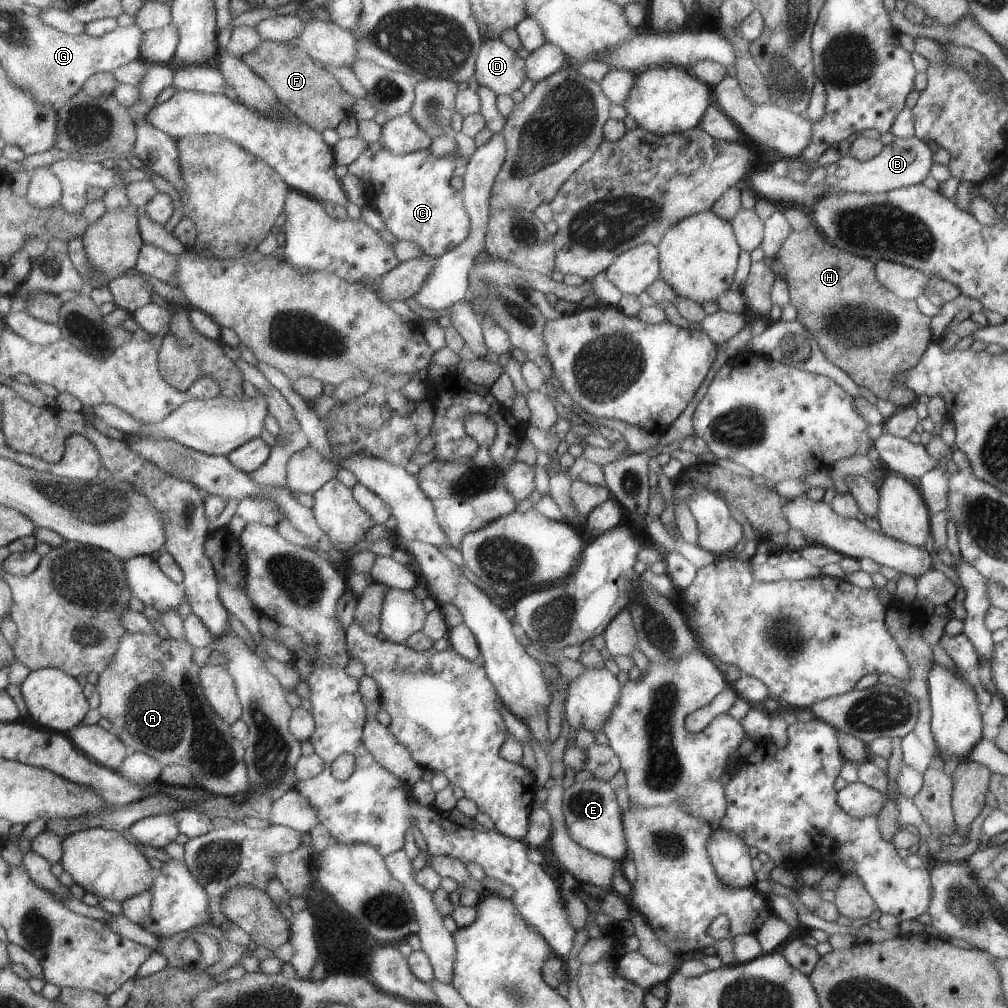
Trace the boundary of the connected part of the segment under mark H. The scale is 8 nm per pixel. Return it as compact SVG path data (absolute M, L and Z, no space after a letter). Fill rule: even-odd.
M813 224L798 233L790 231L775 258L784 268L788 302L795 307L796 319L813 335L824 357L877 399L890 400L899 408L913 405L916 394L903 387L898 376L919 362L931 341L929 319L919 312L916 302L895 296L876 279L872 260L839 250Z

